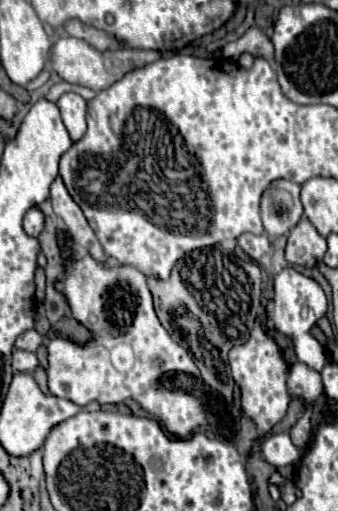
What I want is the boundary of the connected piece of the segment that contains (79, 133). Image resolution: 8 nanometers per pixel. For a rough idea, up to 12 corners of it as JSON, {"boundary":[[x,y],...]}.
{"boundary":[[80,94],[58,100],[62,120],[74,142],[86,132],[86,100]]}

